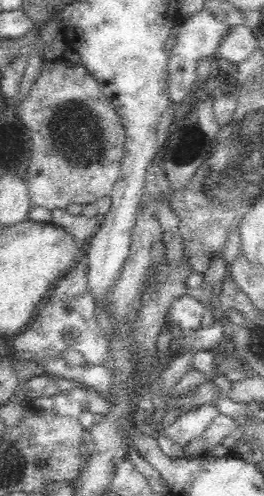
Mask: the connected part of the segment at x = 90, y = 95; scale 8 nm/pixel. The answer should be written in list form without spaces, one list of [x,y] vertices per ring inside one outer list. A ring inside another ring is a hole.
[[[56,59],[46,61],[40,69],[40,75],[36,77],[32,89],[26,93],[26,97],[18,103],[18,117],[32,133],[32,155],[30,165],[24,175],[32,207],[46,207],[48,211],[66,211],[68,205],[92,205],[96,199],[110,195],[118,173],[120,173],[120,161],[124,157],[124,141],[126,131],[122,125],[122,119],[110,99],[100,89],[98,81],[88,73],[84,65],[74,65],[68,59]]]

